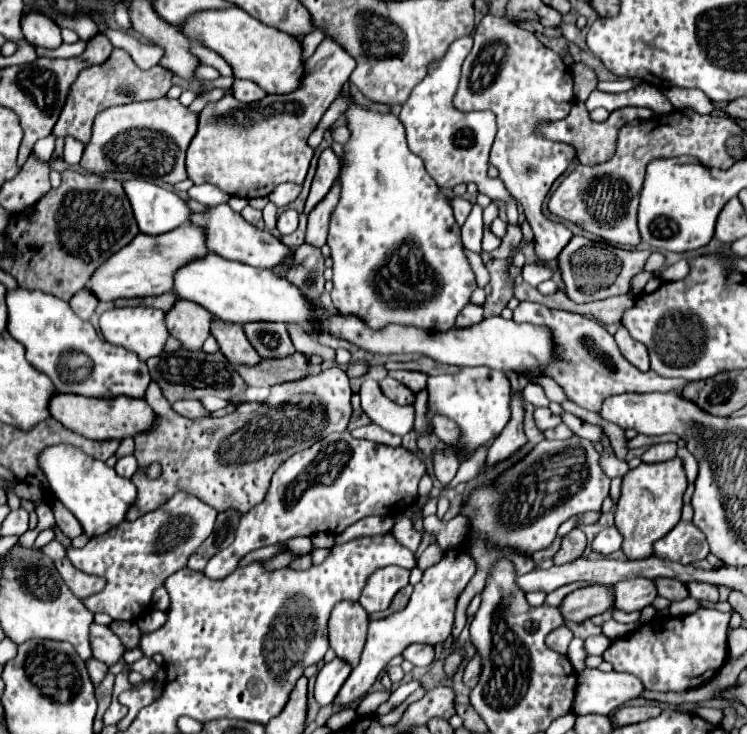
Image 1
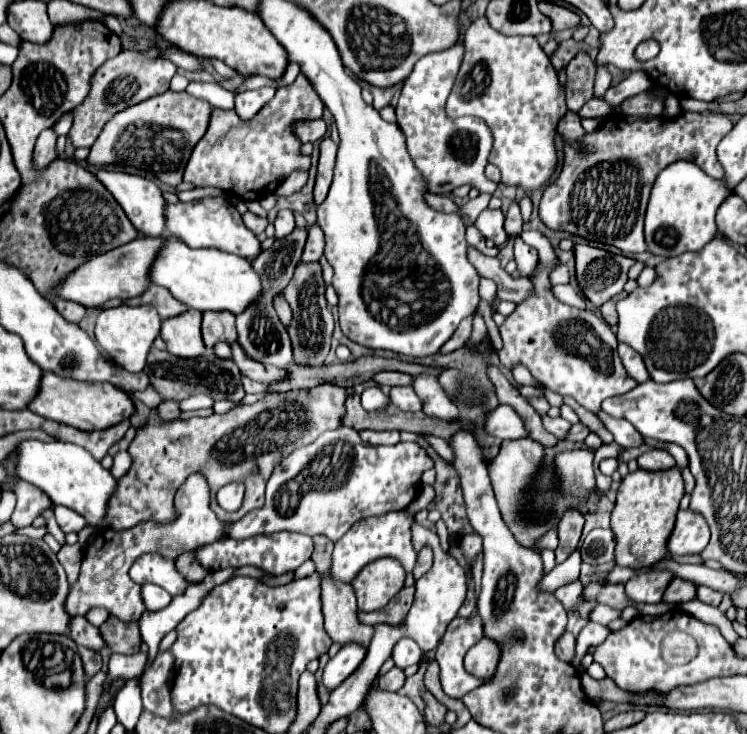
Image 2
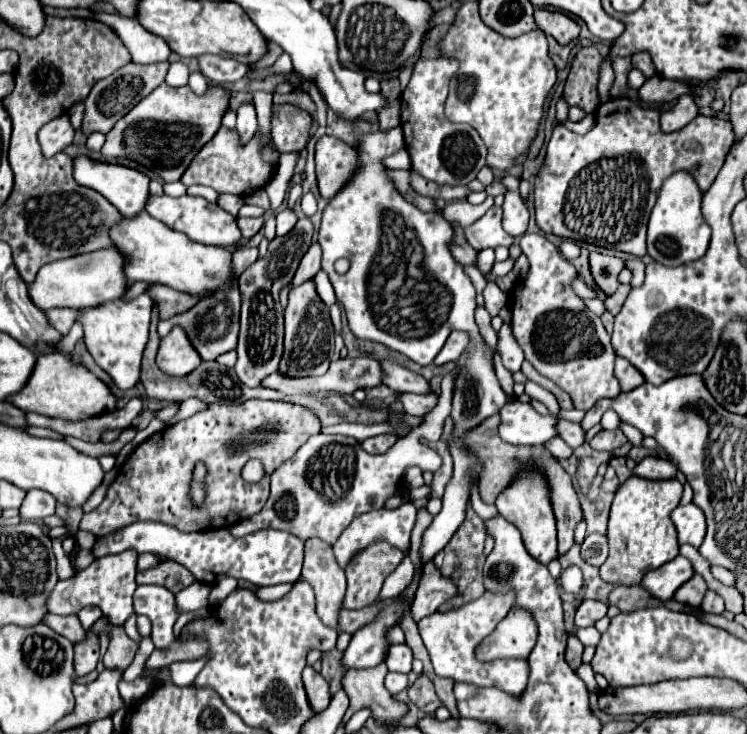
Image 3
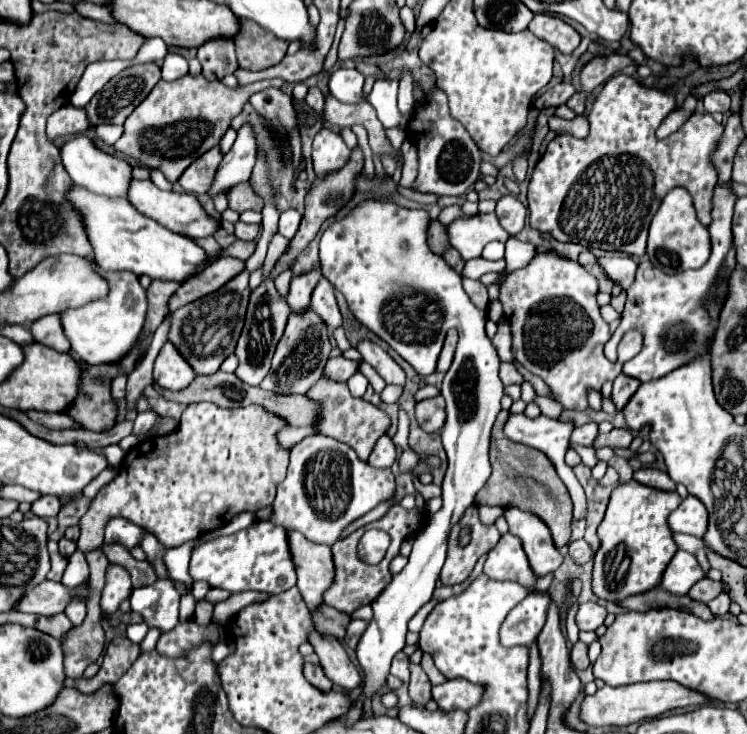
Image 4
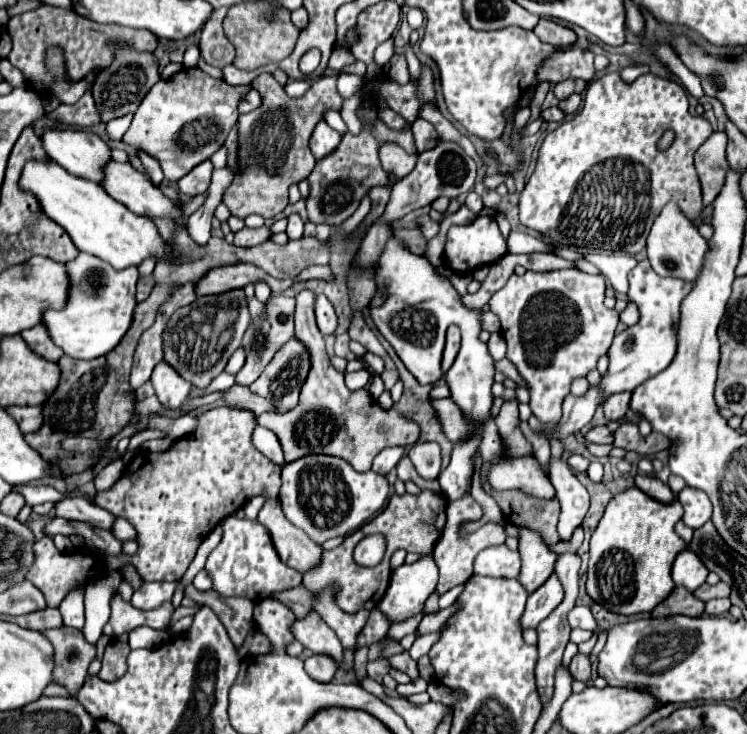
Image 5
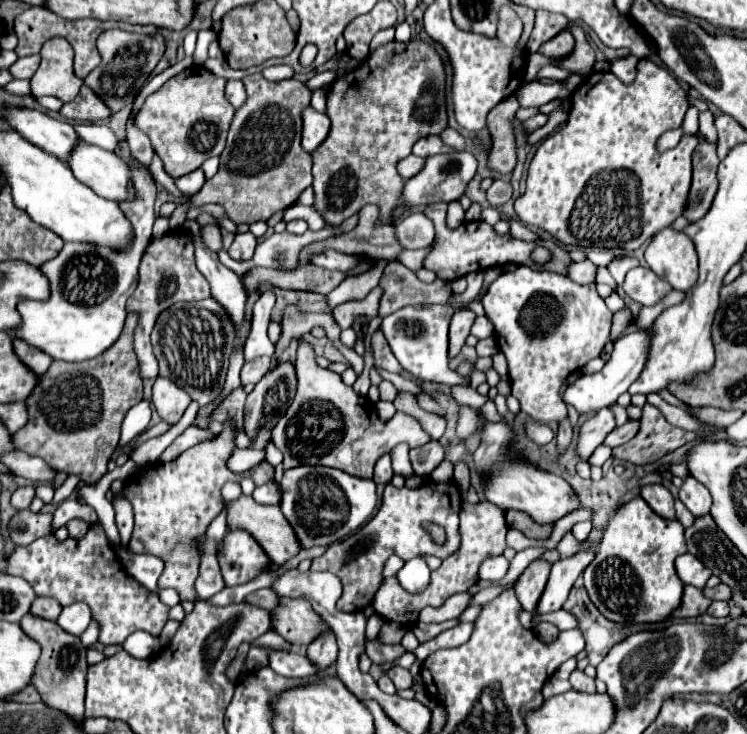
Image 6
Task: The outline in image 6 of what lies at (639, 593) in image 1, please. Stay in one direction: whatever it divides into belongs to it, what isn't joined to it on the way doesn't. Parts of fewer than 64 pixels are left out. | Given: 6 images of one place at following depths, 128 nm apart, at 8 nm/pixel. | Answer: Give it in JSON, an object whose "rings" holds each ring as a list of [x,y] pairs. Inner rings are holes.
{"rings":[[[688,552],[676,558],[676,572],[684,584],[690,584],[696,588],[704,588],[706,580],[712,574],[710,570],[706,570],[706,566],[696,556],[692,556]]]}

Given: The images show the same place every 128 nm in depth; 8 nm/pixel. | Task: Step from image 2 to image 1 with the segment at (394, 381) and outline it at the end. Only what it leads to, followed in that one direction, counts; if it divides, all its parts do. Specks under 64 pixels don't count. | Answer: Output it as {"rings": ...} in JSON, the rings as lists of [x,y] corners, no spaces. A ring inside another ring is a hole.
{"rings":[[[396,370],[396,372],[390,372],[390,376],[396,378],[396,380],[400,380],[402,384],[406,384],[412,392],[422,390],[426,386],[426,378],[428,378],[426,374],[412,372],[412,370]]]}

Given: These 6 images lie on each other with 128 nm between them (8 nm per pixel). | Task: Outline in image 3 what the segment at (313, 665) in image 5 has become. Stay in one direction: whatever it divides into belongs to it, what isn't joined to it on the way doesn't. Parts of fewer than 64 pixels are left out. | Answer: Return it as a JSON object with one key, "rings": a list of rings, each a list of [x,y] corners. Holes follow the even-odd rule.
{"rings":[[[310,666],[304,668],[302,672],[302,682],[308,694],[308,702],[314,708],[314,712],[322,712],[330,704],[330,692],[328,692],[328,682]]]}

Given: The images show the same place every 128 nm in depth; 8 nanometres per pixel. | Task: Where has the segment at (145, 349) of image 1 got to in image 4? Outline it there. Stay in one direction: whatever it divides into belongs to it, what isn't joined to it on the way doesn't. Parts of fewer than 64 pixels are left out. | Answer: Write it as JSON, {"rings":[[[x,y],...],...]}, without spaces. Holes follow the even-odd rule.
{"rings":[[[100,272],[110,280],[110,294],[104,300],[94,300],[80,308],[64,310],[62,324],[72,348],[88,364],[118,364],[126,358],[132,348],[138,344],[138,338],[144,328],[148,296],[146,290],[138,284],[138,276],[132,272]],[[118,374],[116,380],[112,382],[112,398],[124,398],[126,396],[126,374]]]}

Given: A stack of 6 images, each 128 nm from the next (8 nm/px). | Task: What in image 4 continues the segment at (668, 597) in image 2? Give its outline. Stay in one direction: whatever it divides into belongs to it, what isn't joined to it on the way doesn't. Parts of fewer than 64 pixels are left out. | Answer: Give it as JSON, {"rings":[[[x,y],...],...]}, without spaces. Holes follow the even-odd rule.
{"rings":[[[702,578],[702,580],[698,580],[692,588],[690,588],[690,592],[688,592],[688,596],[692,598],[692,600],[696,600],[696,602],[710,602],[712,598],[716,598],[718,594],[722,592],[722,584],[720,582],[714,582],[714,580],[710,580],[710,578]]]}

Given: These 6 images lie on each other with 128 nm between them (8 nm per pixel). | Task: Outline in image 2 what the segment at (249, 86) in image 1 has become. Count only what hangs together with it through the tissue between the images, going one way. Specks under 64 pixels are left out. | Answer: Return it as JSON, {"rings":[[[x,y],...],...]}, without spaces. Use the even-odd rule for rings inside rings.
{"rings":[[[264,86],[258,90],[246,90],[242,94],[236,96],[236,112],[238,116],[244,116],[246,120],[252,118],[268,100],[272,100],[276,88],[272,86]]]}

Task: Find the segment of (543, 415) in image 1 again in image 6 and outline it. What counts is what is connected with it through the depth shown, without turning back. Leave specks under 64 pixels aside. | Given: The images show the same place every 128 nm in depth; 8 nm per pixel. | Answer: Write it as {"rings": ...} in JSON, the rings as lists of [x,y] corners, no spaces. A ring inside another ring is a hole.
{"rings":[[[628,420],[624,426],[618,426],[618,428],[614,428],[614,432],[610,432],[606,438],[604,438],[604,444],[606,446],[610,446],[610,448],[614,448],[614,446],[620,446],[620,444],[624,444],[624,442],[628,442],[636,432],[638,432],[638,422],[636,420]]]}

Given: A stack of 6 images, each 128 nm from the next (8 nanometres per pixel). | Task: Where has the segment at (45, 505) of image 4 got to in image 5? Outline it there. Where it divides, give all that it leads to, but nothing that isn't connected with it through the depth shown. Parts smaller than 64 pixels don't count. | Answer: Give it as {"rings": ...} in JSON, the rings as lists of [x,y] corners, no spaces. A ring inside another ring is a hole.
{"rings":[[[62,498],[58,502],[54,502],[54,514],[66,520],[84,520],[90,522],[96,528],[108,530],[112,532],[112,526],[116,522],[116,516],[92,502],[88,502],[86,498]]]}

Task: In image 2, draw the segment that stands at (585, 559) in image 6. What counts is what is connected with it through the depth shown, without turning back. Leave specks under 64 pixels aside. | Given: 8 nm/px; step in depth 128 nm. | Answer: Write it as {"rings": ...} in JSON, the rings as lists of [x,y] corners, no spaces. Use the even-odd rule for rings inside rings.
{"rings":[[[482,638],[478,644],[474,644],[468,654],[466,654],[466,670],[484,680],[488,676],[492,676],[492,672],[496,670],[496,660],[500,660],[500,648],[496,648],[494,640]]]}

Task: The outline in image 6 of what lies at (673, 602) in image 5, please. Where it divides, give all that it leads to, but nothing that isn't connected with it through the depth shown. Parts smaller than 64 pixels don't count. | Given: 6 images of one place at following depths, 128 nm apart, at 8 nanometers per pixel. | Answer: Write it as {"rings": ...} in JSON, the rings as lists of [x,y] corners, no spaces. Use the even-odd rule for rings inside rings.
{"rings":[[[684,586],[684,594],[682,594],[682,602],[680,606],[670,614],[672,620],[686,620],[692,616],[700,616],[706,612],[706,608],[710,606],[710,600],[704,598],[700,588],[692,588],[692,586]]]}

